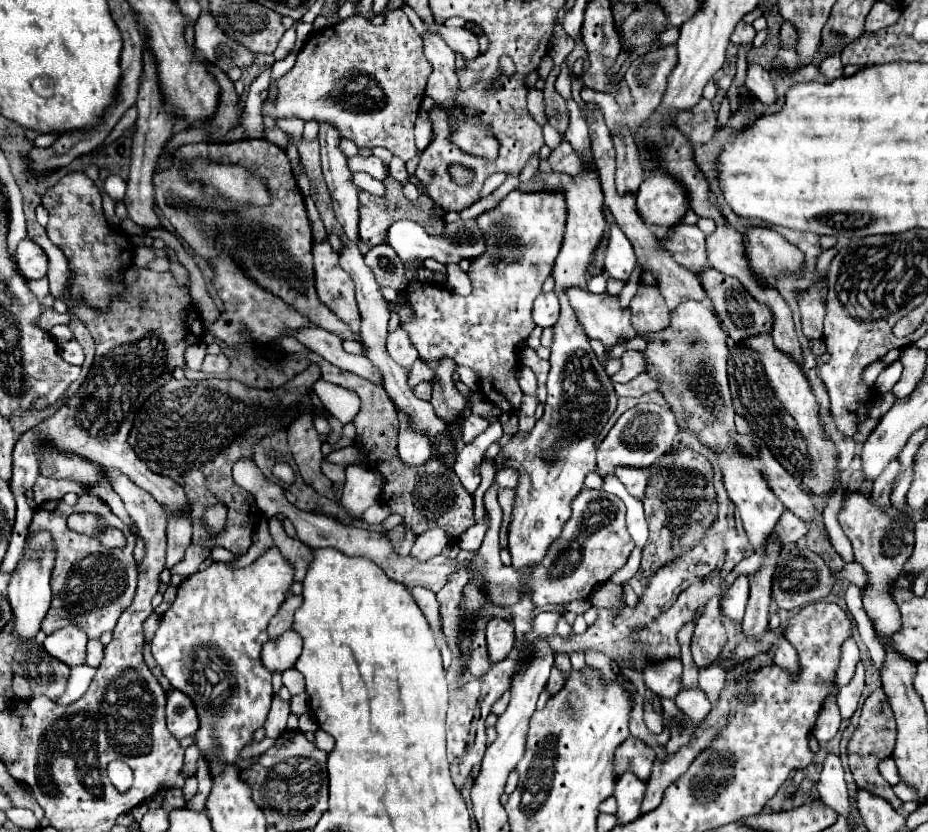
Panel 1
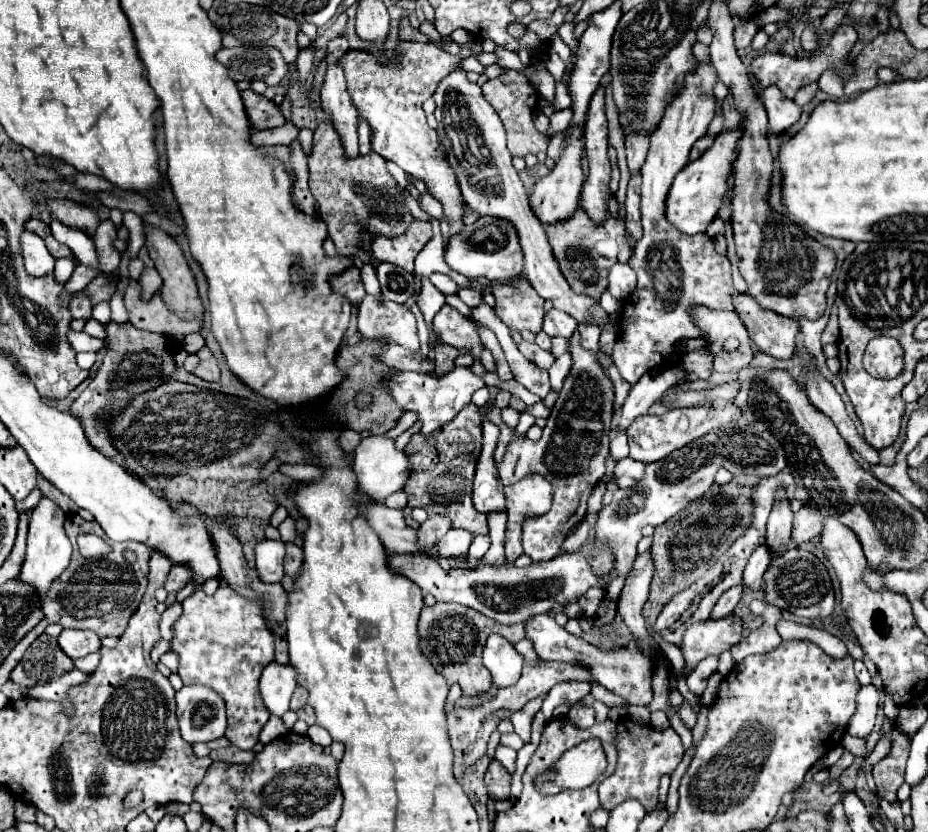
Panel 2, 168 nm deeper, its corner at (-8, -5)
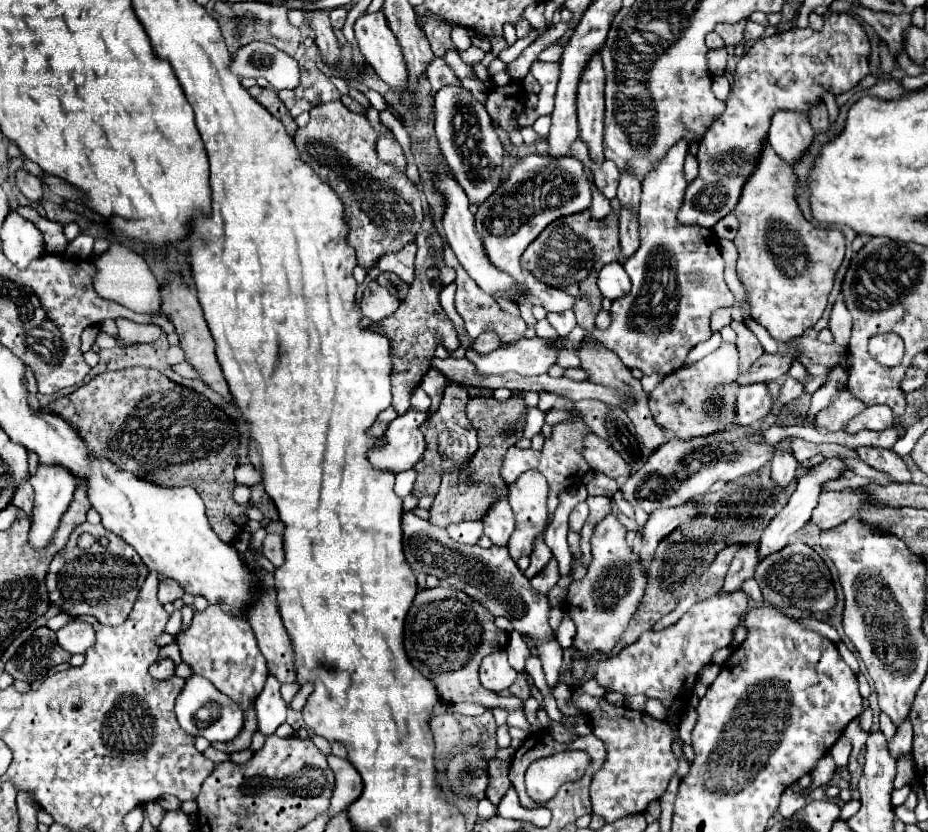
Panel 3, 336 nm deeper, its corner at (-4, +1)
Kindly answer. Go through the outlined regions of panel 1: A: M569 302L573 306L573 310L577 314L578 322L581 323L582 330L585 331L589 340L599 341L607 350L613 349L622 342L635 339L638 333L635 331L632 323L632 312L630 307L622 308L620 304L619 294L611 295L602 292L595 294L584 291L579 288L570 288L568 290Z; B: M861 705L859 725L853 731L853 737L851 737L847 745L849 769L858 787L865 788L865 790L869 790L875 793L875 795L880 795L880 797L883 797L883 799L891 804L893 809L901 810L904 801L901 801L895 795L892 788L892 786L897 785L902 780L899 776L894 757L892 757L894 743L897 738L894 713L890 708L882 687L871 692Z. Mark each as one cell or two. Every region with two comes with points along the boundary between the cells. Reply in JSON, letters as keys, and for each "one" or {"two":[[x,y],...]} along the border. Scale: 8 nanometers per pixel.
{"A":"one","B":{"two":[[891,756],[885,756],[877,766],[878,772],[891,786]]}}

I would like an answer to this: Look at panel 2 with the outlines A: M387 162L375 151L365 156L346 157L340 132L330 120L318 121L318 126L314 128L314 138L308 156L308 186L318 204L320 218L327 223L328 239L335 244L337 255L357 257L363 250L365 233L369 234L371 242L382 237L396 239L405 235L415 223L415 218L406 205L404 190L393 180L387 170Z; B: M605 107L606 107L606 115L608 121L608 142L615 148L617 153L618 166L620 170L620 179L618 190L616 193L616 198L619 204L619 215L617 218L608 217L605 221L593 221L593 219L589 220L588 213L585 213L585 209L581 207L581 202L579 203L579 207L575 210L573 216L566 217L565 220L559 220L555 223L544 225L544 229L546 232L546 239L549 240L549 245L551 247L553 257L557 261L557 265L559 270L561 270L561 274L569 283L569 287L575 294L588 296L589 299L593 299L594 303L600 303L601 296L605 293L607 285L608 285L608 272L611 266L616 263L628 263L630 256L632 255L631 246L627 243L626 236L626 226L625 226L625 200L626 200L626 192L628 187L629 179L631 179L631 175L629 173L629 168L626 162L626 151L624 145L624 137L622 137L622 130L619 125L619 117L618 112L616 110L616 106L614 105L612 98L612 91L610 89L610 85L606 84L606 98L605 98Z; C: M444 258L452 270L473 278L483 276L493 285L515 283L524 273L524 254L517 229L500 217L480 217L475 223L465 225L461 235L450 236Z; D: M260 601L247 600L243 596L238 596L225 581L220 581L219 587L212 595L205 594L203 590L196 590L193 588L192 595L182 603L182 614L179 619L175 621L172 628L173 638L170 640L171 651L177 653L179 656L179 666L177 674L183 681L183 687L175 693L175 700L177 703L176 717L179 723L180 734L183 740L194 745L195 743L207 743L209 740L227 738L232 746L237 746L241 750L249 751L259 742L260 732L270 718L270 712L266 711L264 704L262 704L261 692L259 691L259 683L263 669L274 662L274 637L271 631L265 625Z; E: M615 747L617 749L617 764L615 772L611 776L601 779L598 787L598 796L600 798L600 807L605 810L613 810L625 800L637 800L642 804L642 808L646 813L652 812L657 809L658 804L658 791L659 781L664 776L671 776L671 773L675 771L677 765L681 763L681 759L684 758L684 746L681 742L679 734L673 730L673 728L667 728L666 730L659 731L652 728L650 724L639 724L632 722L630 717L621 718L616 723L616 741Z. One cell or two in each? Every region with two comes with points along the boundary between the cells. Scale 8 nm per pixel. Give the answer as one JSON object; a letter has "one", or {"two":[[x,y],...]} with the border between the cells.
{"A":"one","B":"one","C":"one","D":{"two":[[184,685],[195,683],[208,685],[218,693],[225,704],[227,725],[224,736]]},"E":"one"}

